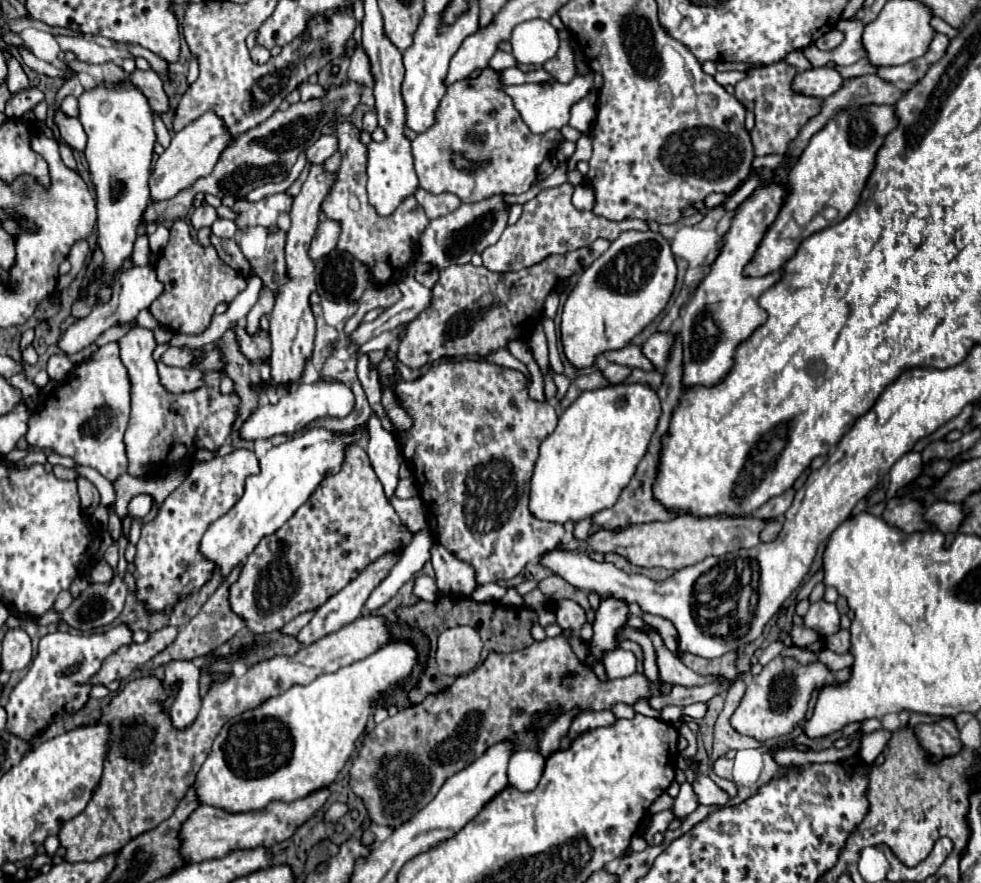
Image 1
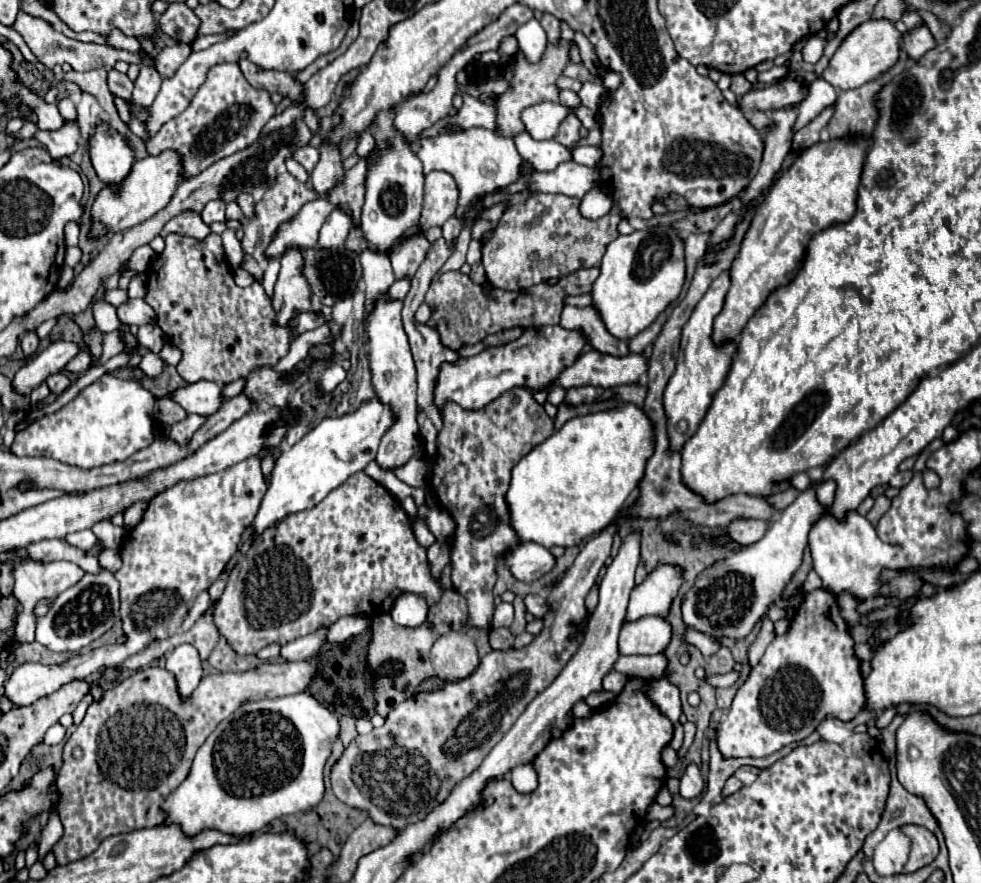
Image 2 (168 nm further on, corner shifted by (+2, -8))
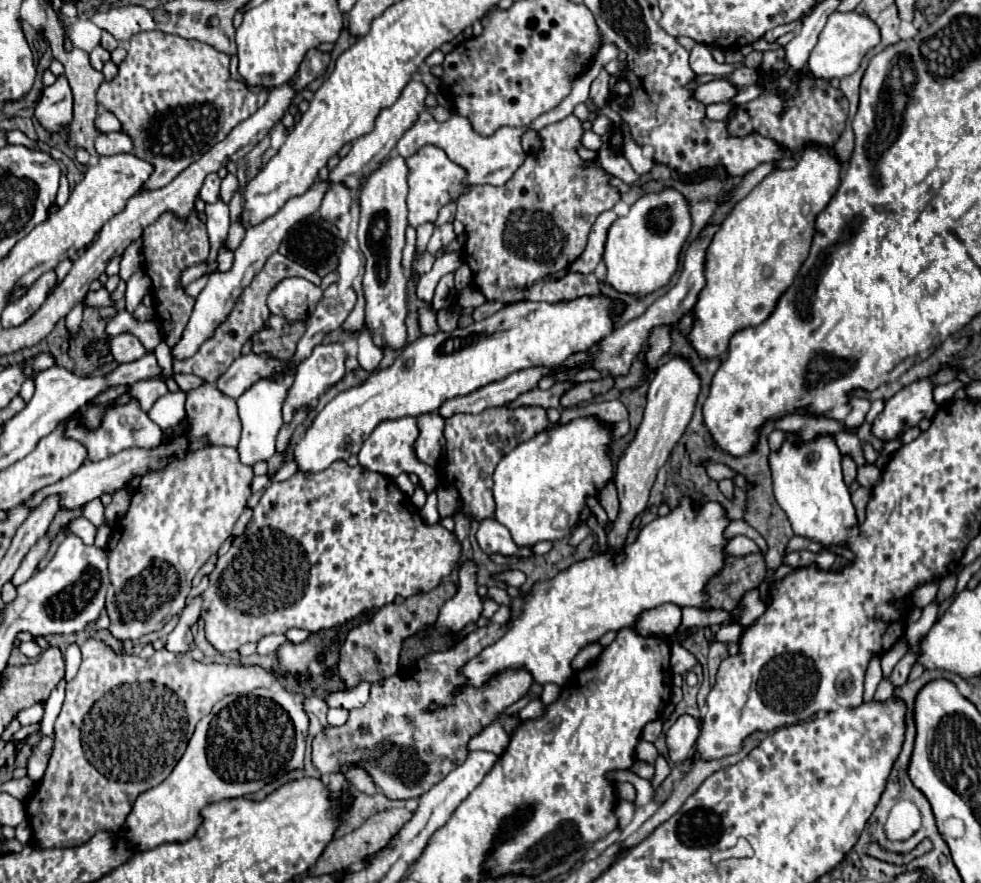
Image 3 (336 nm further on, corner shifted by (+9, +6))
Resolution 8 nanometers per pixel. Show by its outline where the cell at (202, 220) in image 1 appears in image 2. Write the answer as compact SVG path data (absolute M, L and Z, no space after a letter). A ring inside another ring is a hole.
M213 199L209 201L203 211L201 211L201 217L207 225L211 225L213 221L225 221L225 201L223 199Z

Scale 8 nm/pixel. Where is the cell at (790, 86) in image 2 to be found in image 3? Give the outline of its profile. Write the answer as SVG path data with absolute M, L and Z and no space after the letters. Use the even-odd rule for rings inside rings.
M714 79L710 83L704 83L704 85L698 85L696 91L694 91L694 97L698 97L698 101L710 105L710 103L730 103L732 97L738 95L738 87L728 81L728 79Z

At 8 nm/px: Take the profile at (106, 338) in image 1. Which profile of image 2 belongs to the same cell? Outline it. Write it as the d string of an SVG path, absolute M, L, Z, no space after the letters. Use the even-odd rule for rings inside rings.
M77 353L67 365L65 365L65 371L73 373L73 375L81 375L89 369L89 363L91 363L91 357L89 353Z

